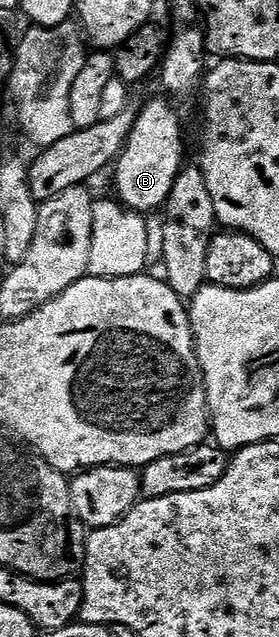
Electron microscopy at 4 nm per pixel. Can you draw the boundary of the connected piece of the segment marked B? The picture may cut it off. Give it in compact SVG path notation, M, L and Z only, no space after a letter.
M152 99L143 108L139 108L134 129L130 133L128 143L120 152L119 159L114 164L116 171L116 191L119 202L127 209L139 213L152 213L155 209L163 208L164 202L170 197L170 189L174 189L174 181L185 166L184 160L184 127L180 124L180 115L167 103L169 100Z

